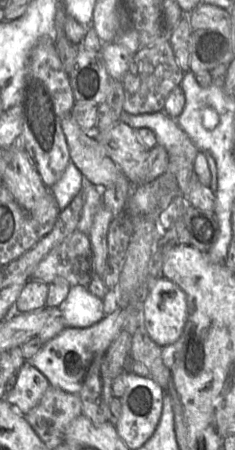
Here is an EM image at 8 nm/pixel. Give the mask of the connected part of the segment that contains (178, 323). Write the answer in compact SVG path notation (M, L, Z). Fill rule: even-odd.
M160 277L152 282L144 302L143 324L160 347L177 341L187 322L187 298L172 281Z

